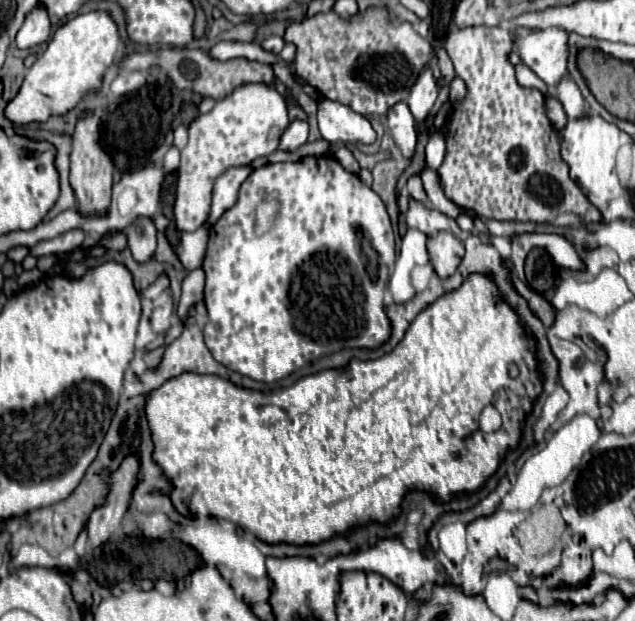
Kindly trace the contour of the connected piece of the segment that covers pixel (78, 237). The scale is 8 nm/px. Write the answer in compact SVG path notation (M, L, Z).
M70 230L66 234L60 234L52 240L38 242L34 248L30 248L30 254L34 256L44 256L44 254L60 254L60 252L70 252L78 248L84 242L84 232L82 230Z

